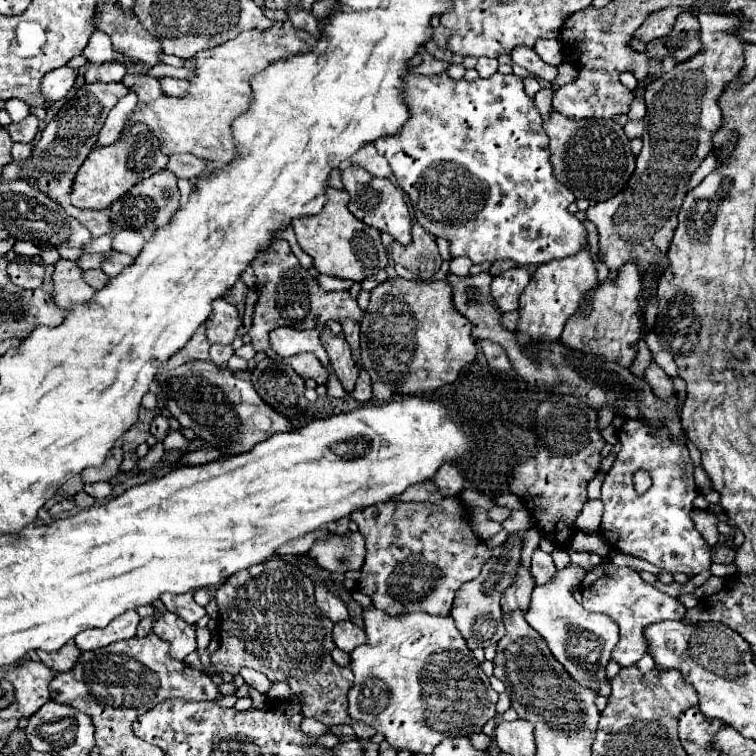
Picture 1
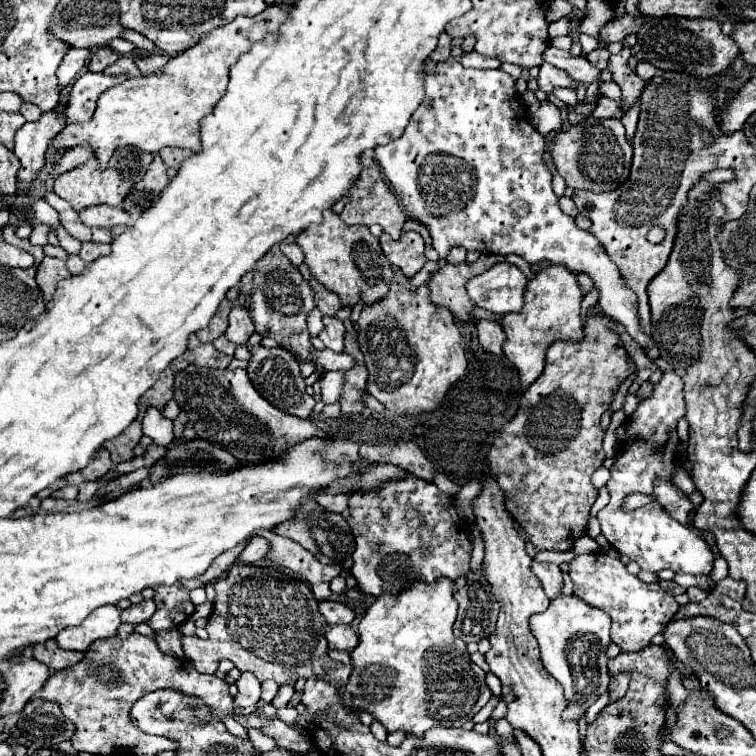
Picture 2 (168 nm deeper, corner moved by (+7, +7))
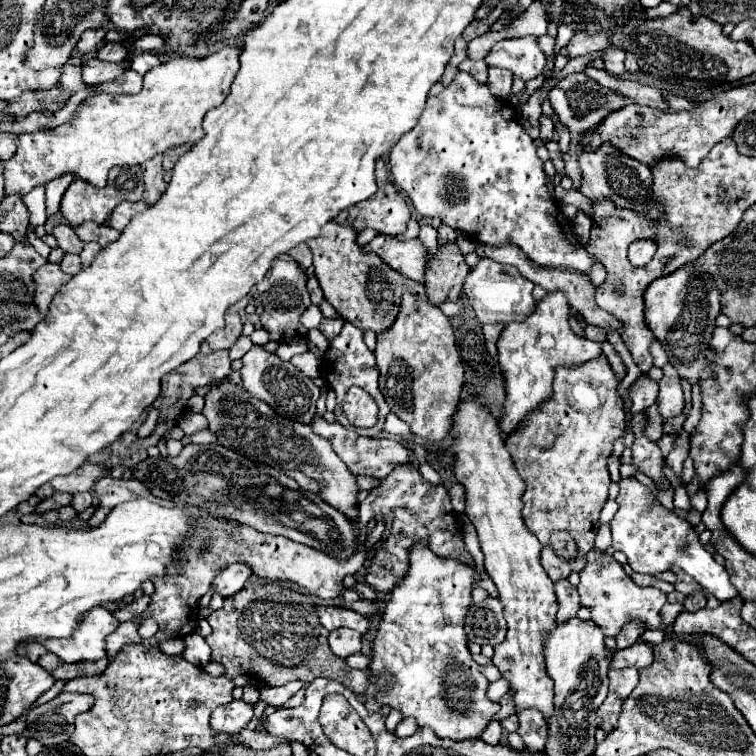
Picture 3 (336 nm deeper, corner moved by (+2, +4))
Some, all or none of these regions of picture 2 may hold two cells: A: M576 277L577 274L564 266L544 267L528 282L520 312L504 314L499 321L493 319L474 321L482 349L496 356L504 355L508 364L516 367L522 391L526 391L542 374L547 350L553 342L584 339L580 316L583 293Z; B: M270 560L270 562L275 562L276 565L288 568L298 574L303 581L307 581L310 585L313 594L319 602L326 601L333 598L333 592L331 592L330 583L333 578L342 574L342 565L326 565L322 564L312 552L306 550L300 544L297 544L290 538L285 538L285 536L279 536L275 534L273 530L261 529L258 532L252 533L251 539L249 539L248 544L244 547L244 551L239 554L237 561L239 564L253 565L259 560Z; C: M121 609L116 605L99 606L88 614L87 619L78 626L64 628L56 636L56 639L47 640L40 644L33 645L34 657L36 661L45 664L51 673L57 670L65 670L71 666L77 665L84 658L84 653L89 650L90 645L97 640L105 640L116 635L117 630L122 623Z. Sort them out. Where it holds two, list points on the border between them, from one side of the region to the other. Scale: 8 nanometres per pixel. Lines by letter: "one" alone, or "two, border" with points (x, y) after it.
A: two, border (499, 321), (498, 323), (504, 333), (503, 354)
B: two, border (251, 538), (261, 536), (267, 541), (269, 547), (265, 557)
C: two, border (55, 639), (55, 642), (63, 649), (77, 650), (83, 653)

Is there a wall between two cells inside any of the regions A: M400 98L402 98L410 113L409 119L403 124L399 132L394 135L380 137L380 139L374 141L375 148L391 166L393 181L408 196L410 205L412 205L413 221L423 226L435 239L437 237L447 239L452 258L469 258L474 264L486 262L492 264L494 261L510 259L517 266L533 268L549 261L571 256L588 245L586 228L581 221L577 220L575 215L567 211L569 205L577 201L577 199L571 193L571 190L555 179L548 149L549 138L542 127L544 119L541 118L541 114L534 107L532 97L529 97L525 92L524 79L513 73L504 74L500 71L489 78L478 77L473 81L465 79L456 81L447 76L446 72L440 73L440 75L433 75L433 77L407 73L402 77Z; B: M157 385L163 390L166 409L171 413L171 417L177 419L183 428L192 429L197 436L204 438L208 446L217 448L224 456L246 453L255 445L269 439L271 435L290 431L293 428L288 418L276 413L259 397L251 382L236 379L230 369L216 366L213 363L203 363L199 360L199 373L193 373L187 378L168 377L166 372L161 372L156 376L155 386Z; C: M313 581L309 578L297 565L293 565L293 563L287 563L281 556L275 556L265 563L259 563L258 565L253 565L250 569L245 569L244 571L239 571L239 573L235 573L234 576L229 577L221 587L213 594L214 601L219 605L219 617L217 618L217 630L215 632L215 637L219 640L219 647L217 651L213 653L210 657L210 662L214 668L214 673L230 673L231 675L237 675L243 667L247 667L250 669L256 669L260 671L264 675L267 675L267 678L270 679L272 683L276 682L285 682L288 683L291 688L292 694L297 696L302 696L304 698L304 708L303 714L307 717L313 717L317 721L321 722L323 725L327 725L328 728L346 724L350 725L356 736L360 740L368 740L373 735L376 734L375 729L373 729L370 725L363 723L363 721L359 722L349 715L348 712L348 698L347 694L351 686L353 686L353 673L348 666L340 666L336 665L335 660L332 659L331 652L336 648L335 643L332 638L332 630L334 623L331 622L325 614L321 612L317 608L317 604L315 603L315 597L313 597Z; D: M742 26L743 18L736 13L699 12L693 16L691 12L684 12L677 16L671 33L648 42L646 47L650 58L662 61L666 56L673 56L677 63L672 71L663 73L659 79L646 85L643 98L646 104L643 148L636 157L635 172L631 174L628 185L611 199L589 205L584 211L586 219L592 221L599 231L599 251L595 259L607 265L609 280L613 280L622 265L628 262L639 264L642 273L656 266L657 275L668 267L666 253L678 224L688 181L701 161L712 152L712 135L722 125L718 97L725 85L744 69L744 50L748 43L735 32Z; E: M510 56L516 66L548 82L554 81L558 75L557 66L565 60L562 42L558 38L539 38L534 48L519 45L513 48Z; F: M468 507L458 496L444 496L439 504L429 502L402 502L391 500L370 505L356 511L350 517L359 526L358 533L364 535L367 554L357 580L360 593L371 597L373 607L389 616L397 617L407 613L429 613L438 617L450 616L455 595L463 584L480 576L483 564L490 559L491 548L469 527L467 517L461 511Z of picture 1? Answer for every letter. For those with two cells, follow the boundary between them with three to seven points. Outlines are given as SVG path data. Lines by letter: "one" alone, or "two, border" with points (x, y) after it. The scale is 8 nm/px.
A: one
B: one
C: one
D: two, border (696, 16), (695, 18), (699, 26), (697, 36), (700, 48), (692, 56), (677, 62)
E: two, border (534, 48), (546, 62), (556, 67)
F: one

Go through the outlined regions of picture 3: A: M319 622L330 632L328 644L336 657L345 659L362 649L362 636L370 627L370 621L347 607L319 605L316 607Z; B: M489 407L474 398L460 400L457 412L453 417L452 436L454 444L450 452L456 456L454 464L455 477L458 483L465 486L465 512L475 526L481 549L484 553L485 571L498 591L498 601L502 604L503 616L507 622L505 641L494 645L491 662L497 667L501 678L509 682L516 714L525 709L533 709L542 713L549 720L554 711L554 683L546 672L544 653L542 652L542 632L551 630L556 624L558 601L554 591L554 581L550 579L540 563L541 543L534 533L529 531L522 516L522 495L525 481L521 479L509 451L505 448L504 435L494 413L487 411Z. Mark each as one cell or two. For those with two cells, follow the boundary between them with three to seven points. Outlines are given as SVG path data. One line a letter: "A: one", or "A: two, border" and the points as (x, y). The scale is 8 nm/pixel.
A: two, border (330, 632), (337, 627), (345, 626), (353, 628), (361, 636)
B: one

